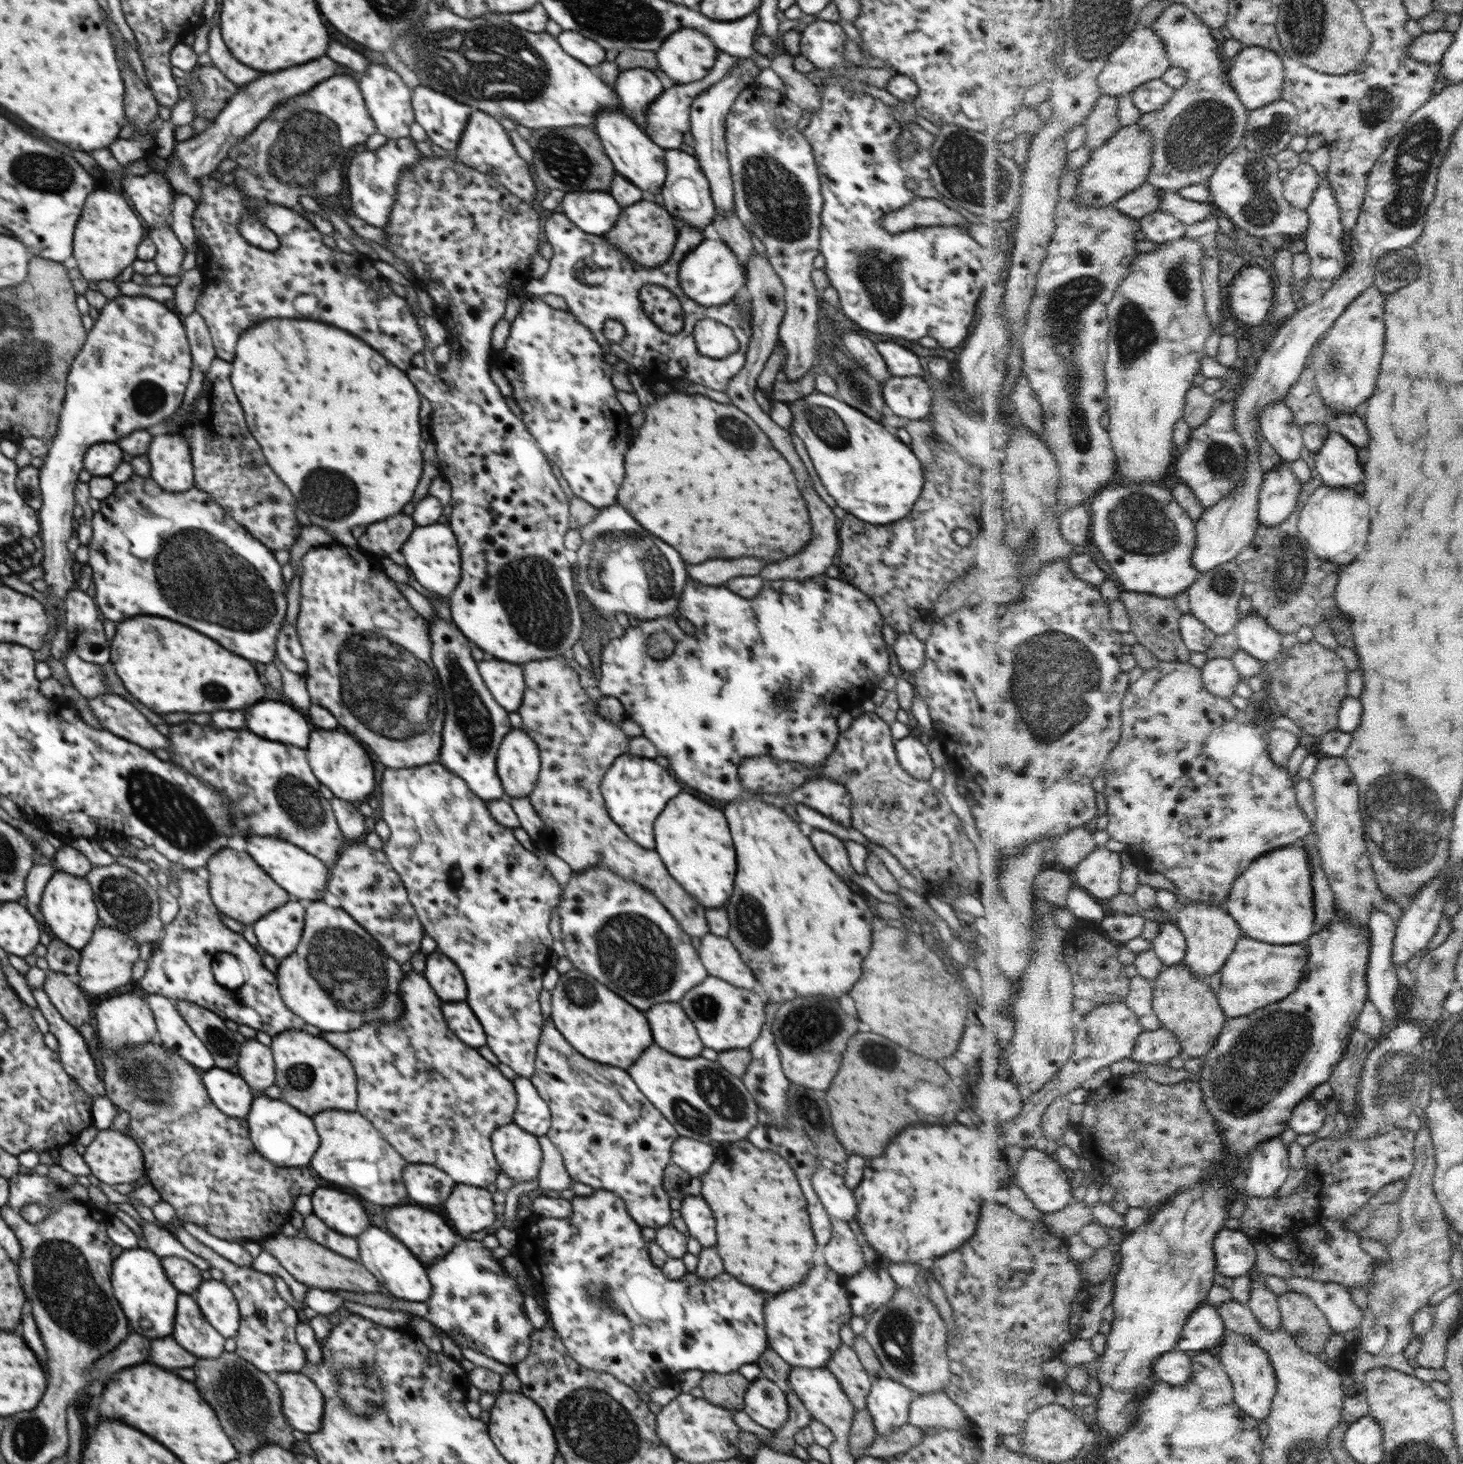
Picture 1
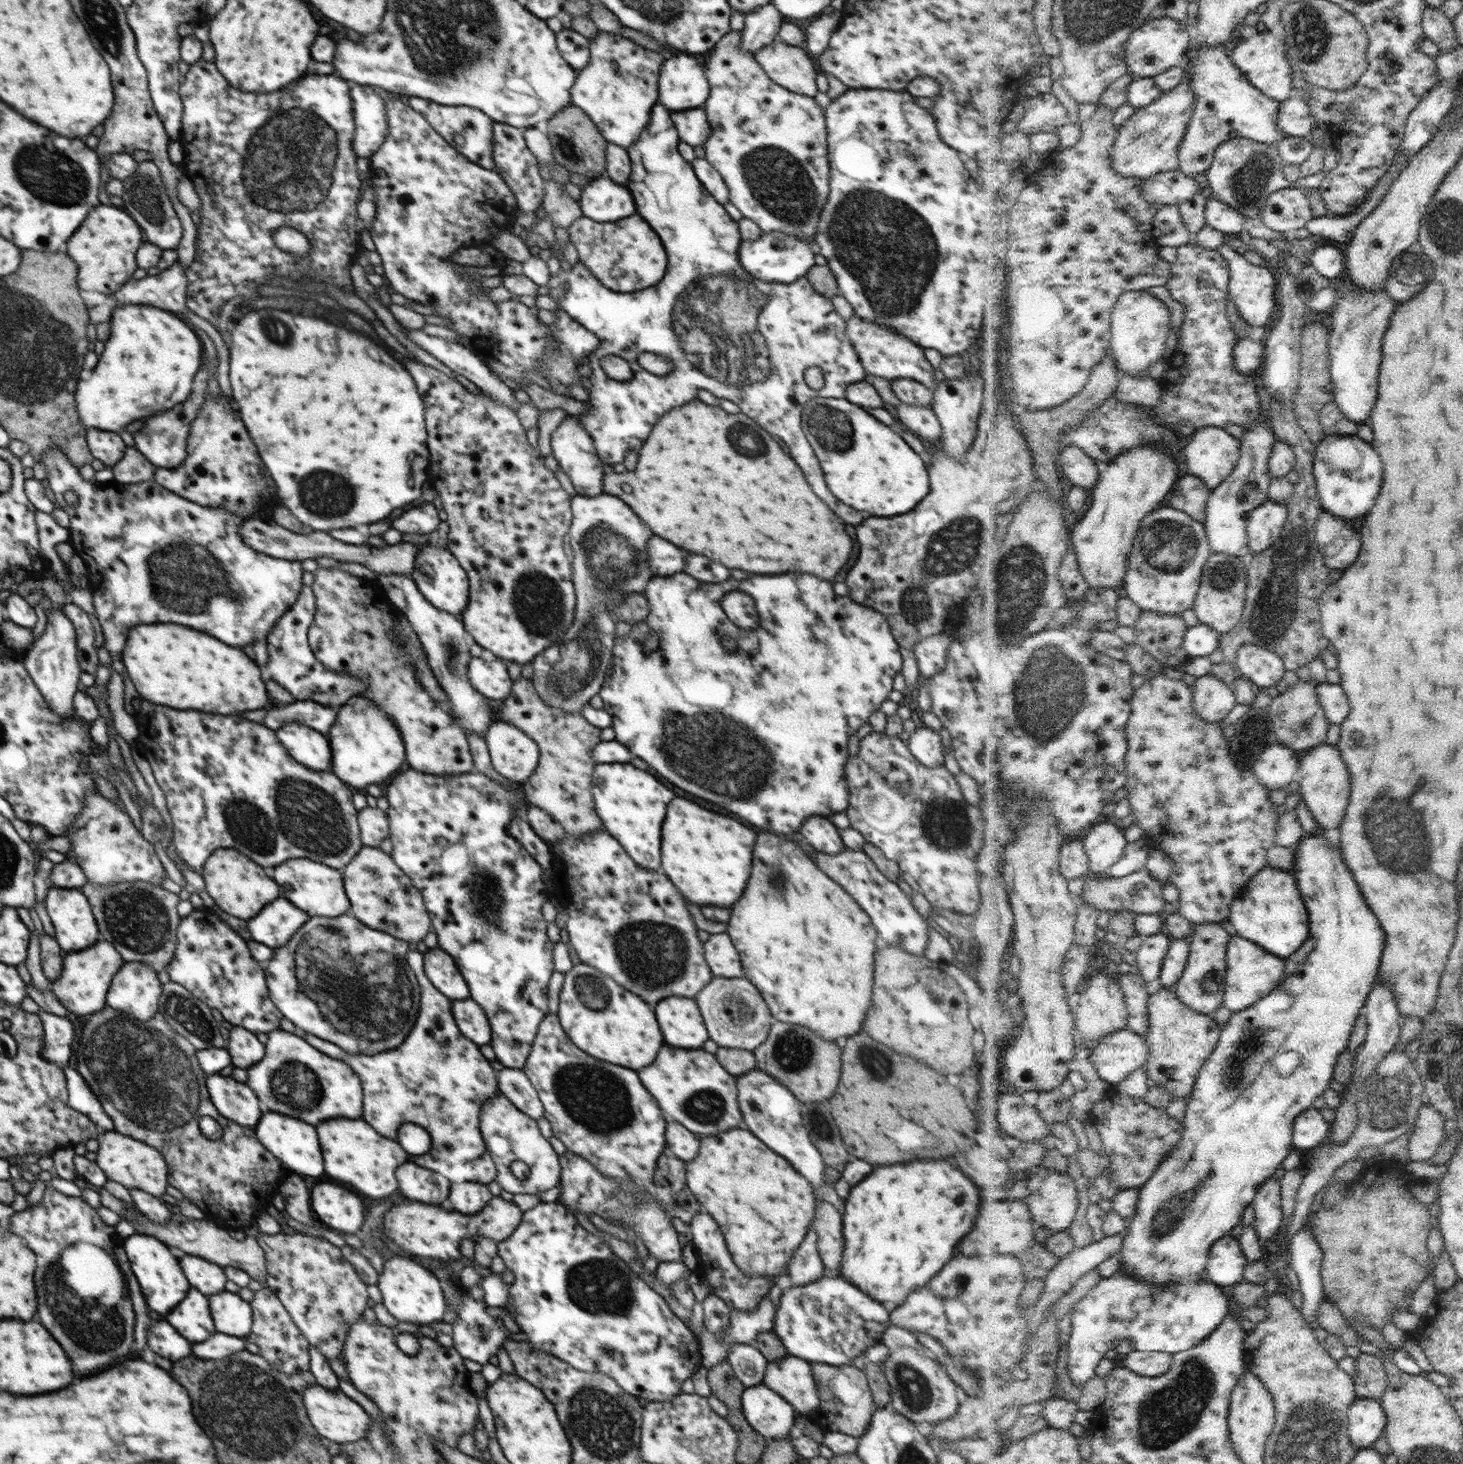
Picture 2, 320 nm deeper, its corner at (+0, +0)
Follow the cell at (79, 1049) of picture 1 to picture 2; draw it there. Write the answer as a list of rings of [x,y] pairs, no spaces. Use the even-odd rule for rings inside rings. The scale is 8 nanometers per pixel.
[[[69,1067],[63,1068],[68,1089],[67,1105],[87,1116],[102,1131],[114,1131],[113,1120],[105,1113],[97,1095],[91,1090],[80,1073]]]

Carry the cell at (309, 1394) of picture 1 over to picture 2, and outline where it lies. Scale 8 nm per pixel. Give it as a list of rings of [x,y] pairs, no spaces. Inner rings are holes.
[[[310,1385],[305,1388],[303,1403],[307,1410],[308,1418],[320,1436],[340,1444],[352,1443],[362,1440],[367,1436],[371,1426],[371,1416],[354,1399],[342,1393],[340,1389],[327,1389],[319,1385]]]

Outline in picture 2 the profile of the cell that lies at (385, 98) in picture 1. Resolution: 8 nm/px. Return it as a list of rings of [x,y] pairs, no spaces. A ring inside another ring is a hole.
[[[350,84],[350,91],[355,122],[355,133],[352,139],[352,148],[357,157],[370,159],[388,136],[385,100],[380,97],[378,88]]]

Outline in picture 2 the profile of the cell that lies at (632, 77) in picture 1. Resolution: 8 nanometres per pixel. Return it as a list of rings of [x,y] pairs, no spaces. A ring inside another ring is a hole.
[[[658,102],[652,107],[647,127],[627,150],[631,160],[631,173],[626,187],[634,199],[637,214],[650,224],[650,228],[660,236],[666,248],[668,266],[664,278],[644,291],[613,292],[612,289],[605,288],[579,261],[570,271],[561,270],[556,275],[551,274],[546,285],[549,289],[548,296],[600,341],[600,348],[596,348],[588,356],[590,362],[583,372],[585,379],[582,378],[581,382],[589,390],[587,402],[593,409],[580,415],[580,423],[584,425],[584,429],[588,429],[600,460],[611,467],[623,463],[630,450],[638,450],[644,444],[662,414],[688,404],[698,396],[700,390],[708,390],[719,399],[726,398],[737,404],[742,413],[758,422],[766,432],[776,434],[786,446],[792,444],[792,450],[786,452],[802,468],[816,496],[820,496],[828,504],[828,508],[834,510],[834,514],[844,522],[858,526],[866,518],[864,512],[856,512],[854,508],[842,504],[826,488],[818,458],[814,456],[801,426],[802,409],[809,399],[845,398],[849,384],[868,378],[846,335],[846,322],[836,313],[831,300],[815,292],[805,276],[791,284],[764,284],[742,268],[739,261],[742,241],[739,222],[727,213],[723,204],[710,195],[698,180],[693,166],[684,160],[677,149],[680,141],[671,111]],[[644,352],[670,359],[674,368],[662,376],[644,370],[637,364],[638,357]],[[606,356],[618,356],[626,360],[633,372],[630,382],[638,386],[604,386],[604,382],[612,379],[602,371],[599,364]],[[812,366],[822,370],[824,386],[819,390],[808,387],[804,381],[804,370]]]

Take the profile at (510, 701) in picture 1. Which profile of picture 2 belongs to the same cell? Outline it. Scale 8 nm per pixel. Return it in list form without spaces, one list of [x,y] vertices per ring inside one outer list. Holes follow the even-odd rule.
[[[481,657],[469,660],[467,675],[470,684],[486,698],[504,700],[512,690],[512,678],[508,676],[508,669],[502,659],[491,662]]]

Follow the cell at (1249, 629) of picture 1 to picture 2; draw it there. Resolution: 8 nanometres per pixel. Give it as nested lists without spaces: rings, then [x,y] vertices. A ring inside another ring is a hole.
[[[1245,644],[1239,652],[1239,670],[1265,691],[1274,691],[1286,676],[1287,661],[1278,652],[1260,644]]]

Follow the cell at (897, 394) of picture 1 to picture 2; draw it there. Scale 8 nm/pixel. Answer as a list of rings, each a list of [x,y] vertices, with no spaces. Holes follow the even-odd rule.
[[[900,403],[896,407],[899,420],[924,440],[941,438],[942,428],[932,408],[919,404]]]

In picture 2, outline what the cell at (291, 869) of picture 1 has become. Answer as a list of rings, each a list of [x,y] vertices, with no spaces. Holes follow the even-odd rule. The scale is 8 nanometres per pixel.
[[[288,860],[280,866],[276,866],[272,876],[280,886],[280,896],[288,898],[296,908],[300,908],[308,916],[327,916],[336,918],[349,913],[350,900],[346,896],[343,883],[343,874],[327,864],[318,864],[314,860]]]

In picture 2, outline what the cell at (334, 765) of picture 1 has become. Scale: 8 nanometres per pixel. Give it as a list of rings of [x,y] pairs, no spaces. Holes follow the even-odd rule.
[[[356,695],[337,709],[337,717],[329,732],[332,748],[330,772],[351,789],[360,792],[370,784],[382,784],[398,773],[406,760],[406,749],[396,723],[370,699]]]

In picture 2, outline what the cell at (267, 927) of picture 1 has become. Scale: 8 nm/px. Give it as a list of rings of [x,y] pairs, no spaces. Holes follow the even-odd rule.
[[[284,898],[264,906],[258,916],[248,919],[251,939],[270,948],[284,946],[294,932],[308,920],[308,915]]]

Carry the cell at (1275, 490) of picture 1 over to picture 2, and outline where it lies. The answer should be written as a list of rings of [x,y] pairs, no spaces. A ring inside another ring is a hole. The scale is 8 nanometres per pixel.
[[[1268,499],[1252,511],[1249,519],[1249,546],[1254,553],[1268,550],[1282,536],[1291,512],[1283,502]]]

